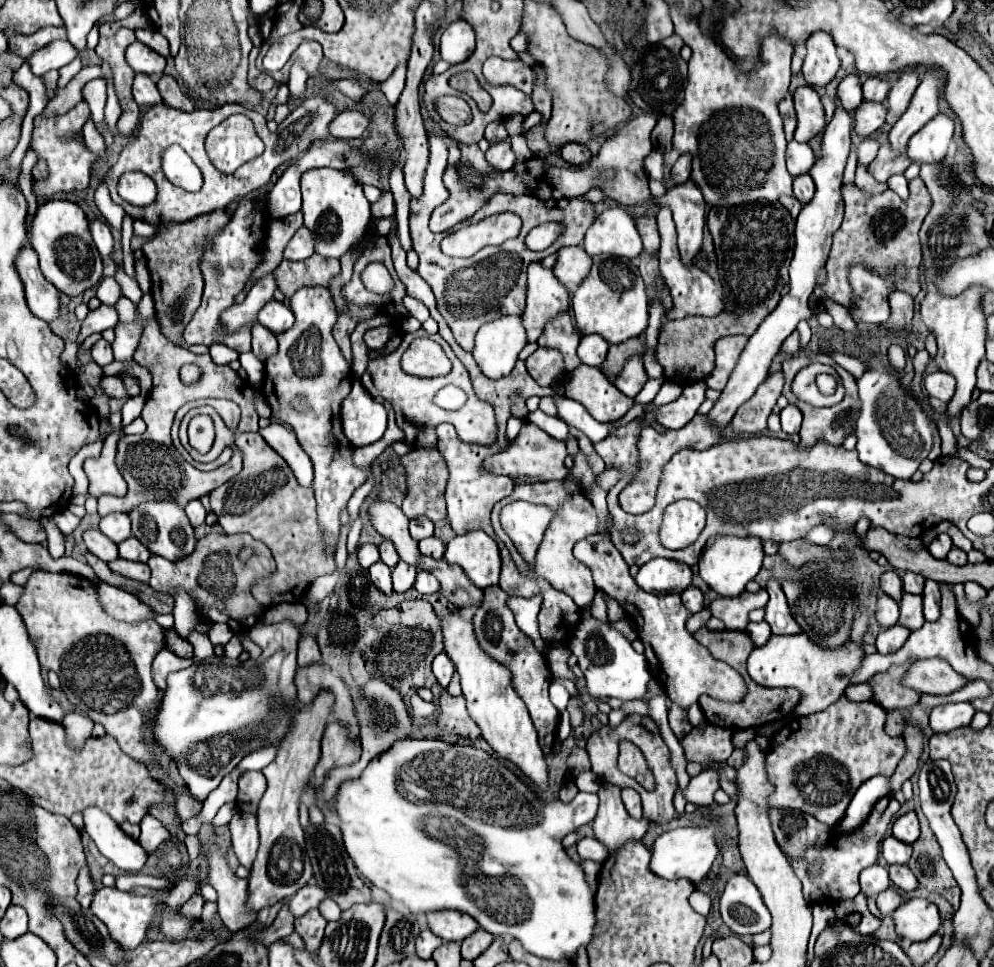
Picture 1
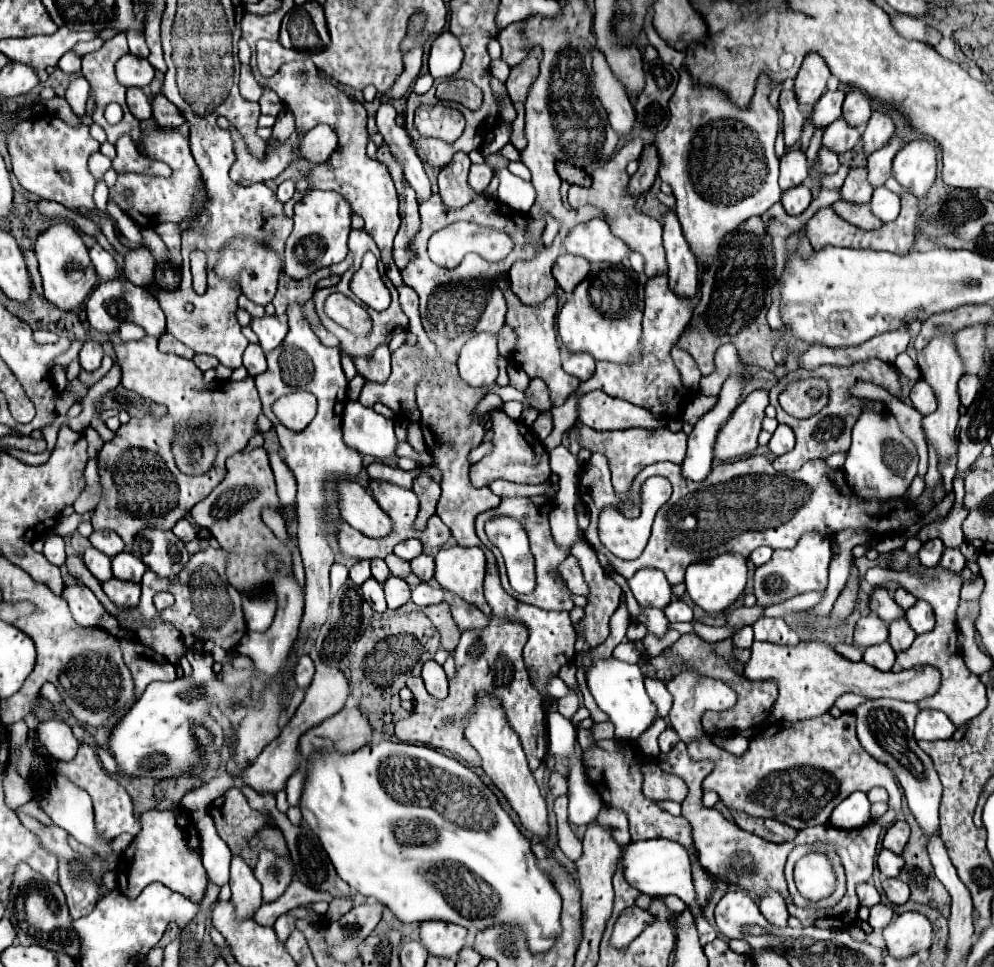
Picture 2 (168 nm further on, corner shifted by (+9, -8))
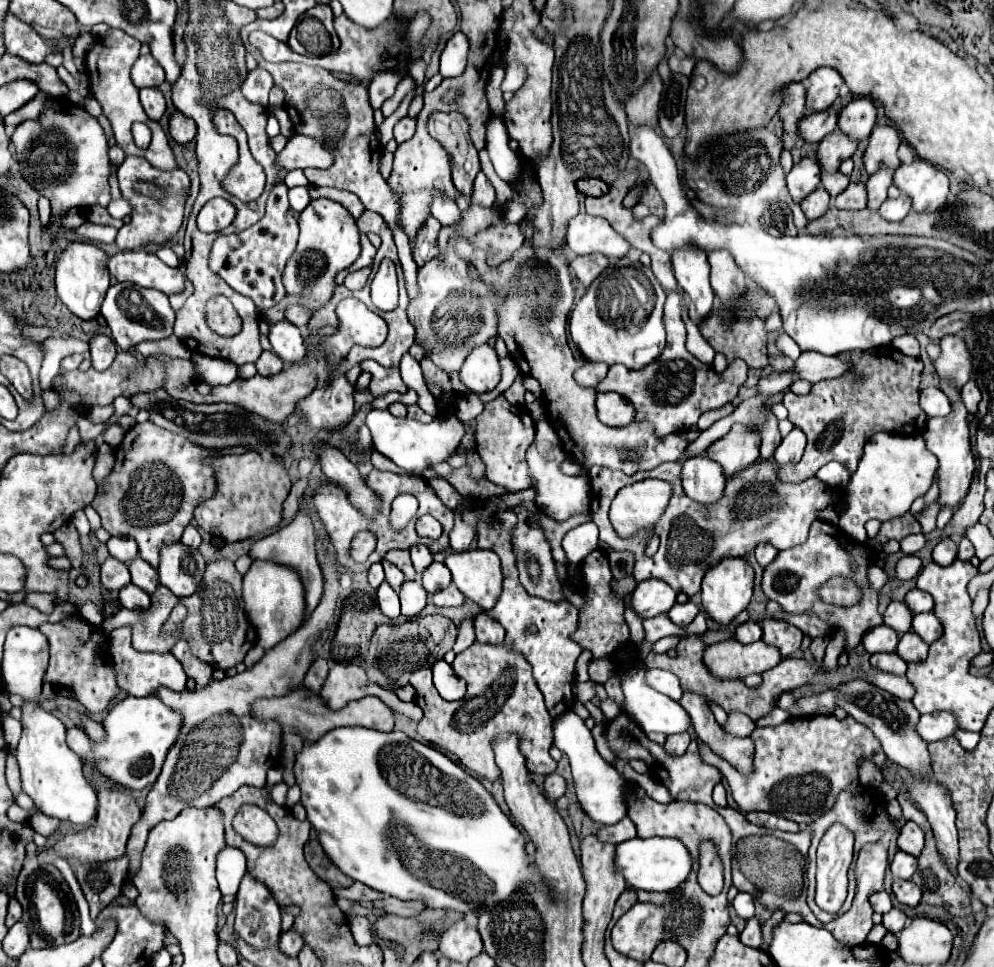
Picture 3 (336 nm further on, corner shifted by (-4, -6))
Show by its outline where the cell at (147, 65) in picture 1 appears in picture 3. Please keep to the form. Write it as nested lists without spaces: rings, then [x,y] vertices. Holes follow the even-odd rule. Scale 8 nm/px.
[[[145,55],[135,61],[135,65],[131,69],[131,79],[139,89],[159,87],[165,81],[165,71],[151,55]]]

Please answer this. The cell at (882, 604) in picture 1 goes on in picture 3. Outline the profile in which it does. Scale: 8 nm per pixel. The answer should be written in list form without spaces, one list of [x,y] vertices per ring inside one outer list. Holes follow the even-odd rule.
[[[887,625],[873,627],[863,635],[863,647],[871,655],[873,653],[893,653],[897,647],[897,641],[899,641],[899,635]]]

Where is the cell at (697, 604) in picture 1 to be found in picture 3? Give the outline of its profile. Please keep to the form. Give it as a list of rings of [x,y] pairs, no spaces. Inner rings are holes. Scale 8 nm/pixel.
[[[687,601],[687,603],[683,603],[683,605],[679,605],[679,603],[673,605],[667,615],[669,615],[669,619],[671,619],[677,627],[687,627],[687,625],[695,619],[697,613],[699,613],[697,605],[691,603],[691,601]]]

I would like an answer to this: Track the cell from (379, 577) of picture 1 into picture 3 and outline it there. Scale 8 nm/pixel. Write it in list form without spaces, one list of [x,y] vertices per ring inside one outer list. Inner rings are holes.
[[[381,583],[381,587],[377,589],[377,601],[379,601],[379,607],[381,607],[383,615],[387,615],[389,619],[399,617],[399,597],[389,587],[389,583]]]

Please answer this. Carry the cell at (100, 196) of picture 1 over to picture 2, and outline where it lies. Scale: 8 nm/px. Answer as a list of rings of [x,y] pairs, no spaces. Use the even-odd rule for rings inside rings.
[[[42,113],[36,117],[40,119],[20,121],[6,137],[8,153],[12,157],[12,171],[18,183],[26,191],[38,193],[40,197],[52,197],[56,203],[62,203],[68,209],[86,207],[90,211],[95,211],[93,193],[96,179],[88,171],[88,157],[100,149],[100,143],[92,139],[88,125],[70,127],[52,113]],[[62,171],[68,171],[72,175],[72,183],[62,181]]]

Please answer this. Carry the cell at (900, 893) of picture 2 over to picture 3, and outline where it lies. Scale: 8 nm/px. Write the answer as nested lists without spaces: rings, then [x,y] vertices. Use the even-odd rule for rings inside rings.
[[[905,879],[893,881],[893,895],[897,897],[899,903],[909,907],[917,907],[917,903],[921,901],[921,889],[913,881],[905,881]]]

